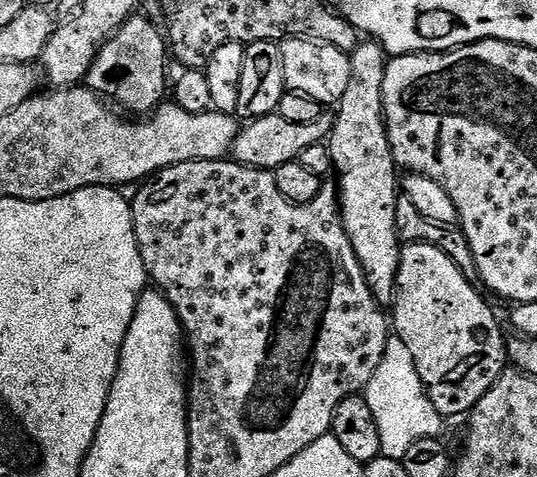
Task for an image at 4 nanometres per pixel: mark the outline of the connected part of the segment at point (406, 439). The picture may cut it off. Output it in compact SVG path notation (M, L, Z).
M395 335L389 336L382 361L374 371L364 390L367 404L378 424L378 435L381 437L381 456L386 459L403 460L406 451L415 441L424 438L437 438L443 434L444 417L434 409L433 403L425 392L421 378L414 366L414 357L410 349Z

